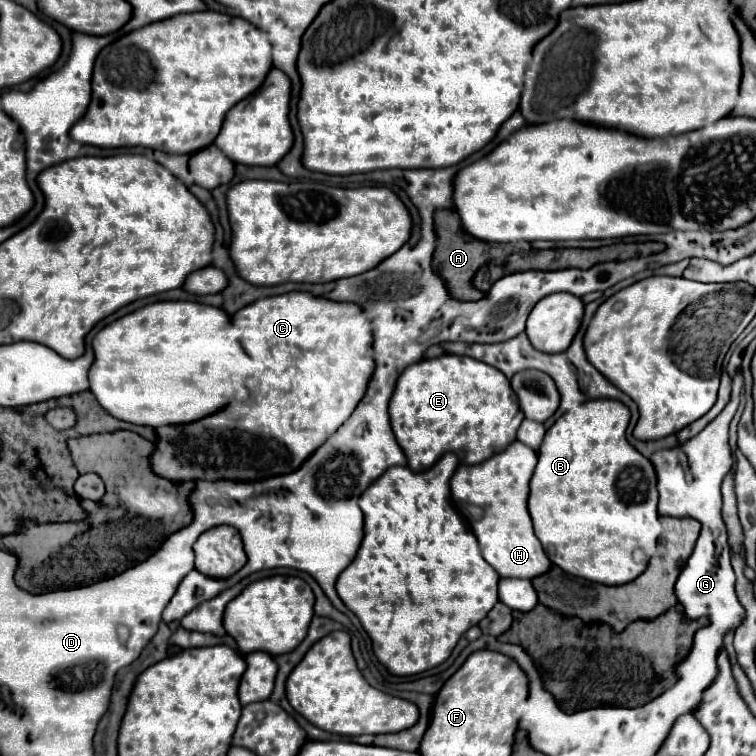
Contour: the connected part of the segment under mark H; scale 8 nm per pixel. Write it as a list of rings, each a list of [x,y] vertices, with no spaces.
[[[514,441],[502,453],[482,461],[482,465],[460,465],[450,479],[452,497],[456,503],[480,507],[480,519],[472,521],[470,525],[480,543],[482,557],[496,569],[500,577],[534,579],[552,567],[542,543],[534,535],[532,519],[528,515],[528,483],[534,467],[536,453],[520,441]]]

